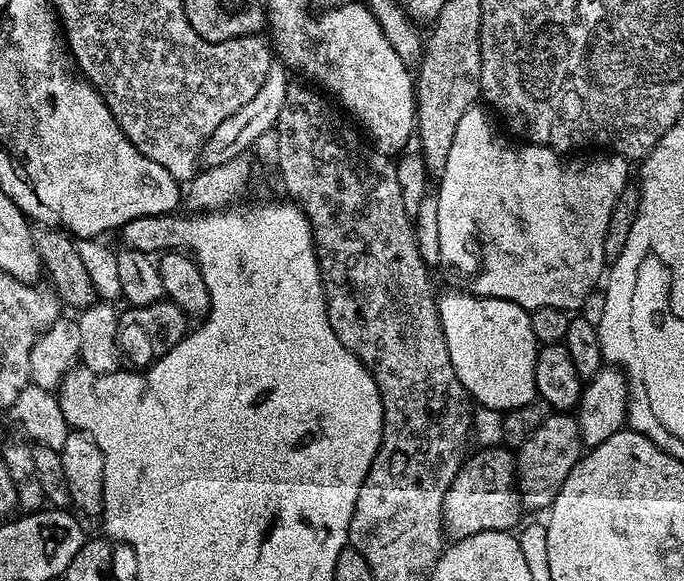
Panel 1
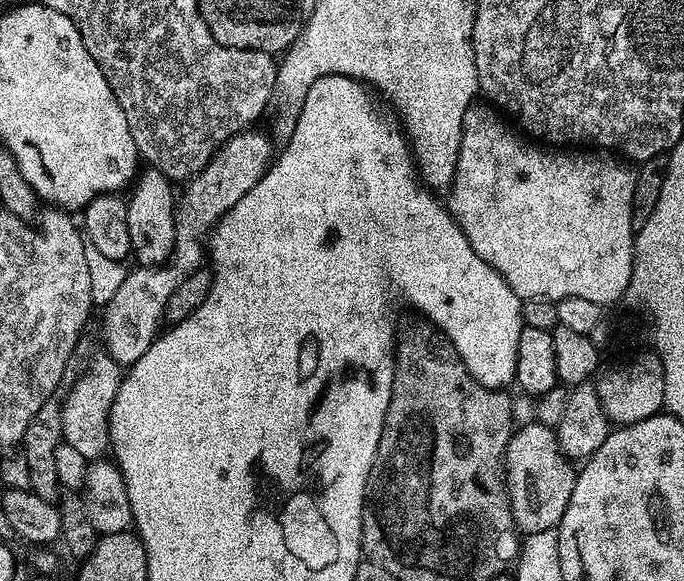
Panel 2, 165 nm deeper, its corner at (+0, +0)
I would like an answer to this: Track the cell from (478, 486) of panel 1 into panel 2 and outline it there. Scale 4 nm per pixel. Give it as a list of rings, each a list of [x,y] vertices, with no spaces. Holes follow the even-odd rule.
[[[533,422],[521,424],[513,431],[504,451],[506,487],[512,502],[512,517],[517,529],[527,534],[538,530],[550,530],[560,523],[562,514],[574,494],[577,469],[560,450],[560,443],[551,427]]]

